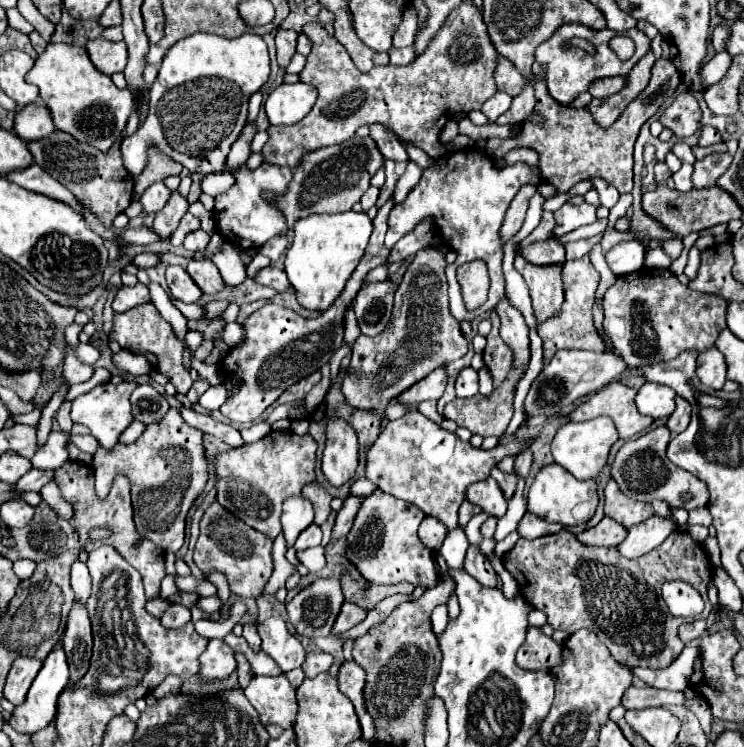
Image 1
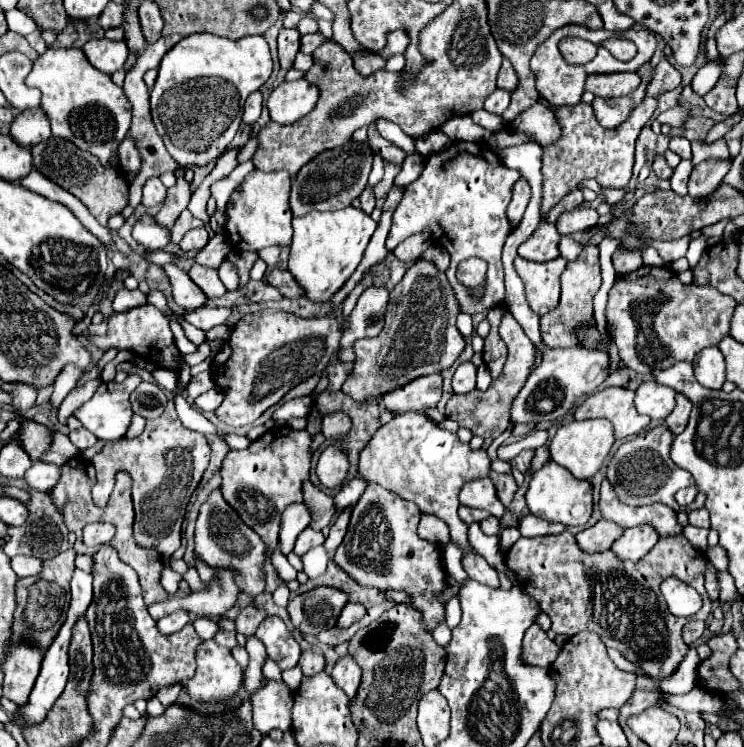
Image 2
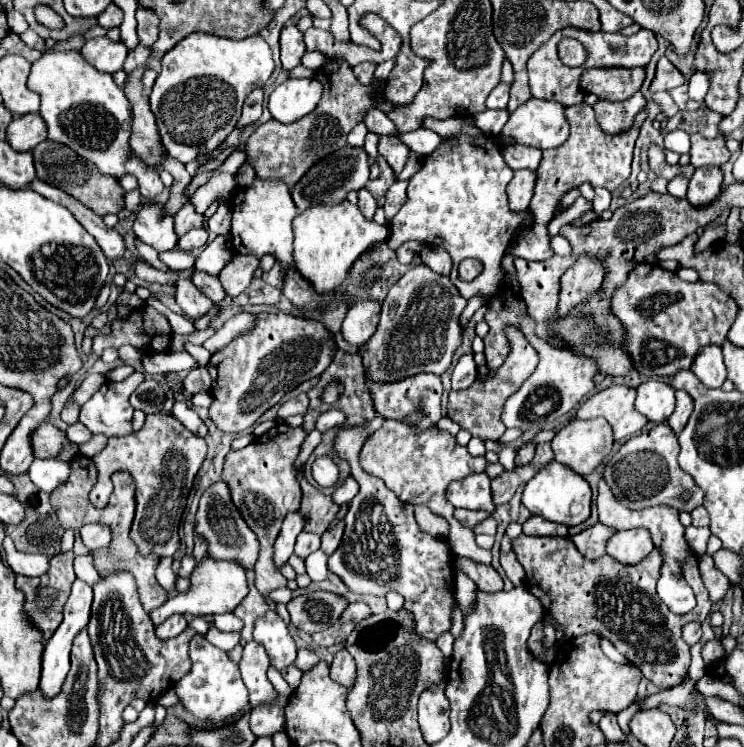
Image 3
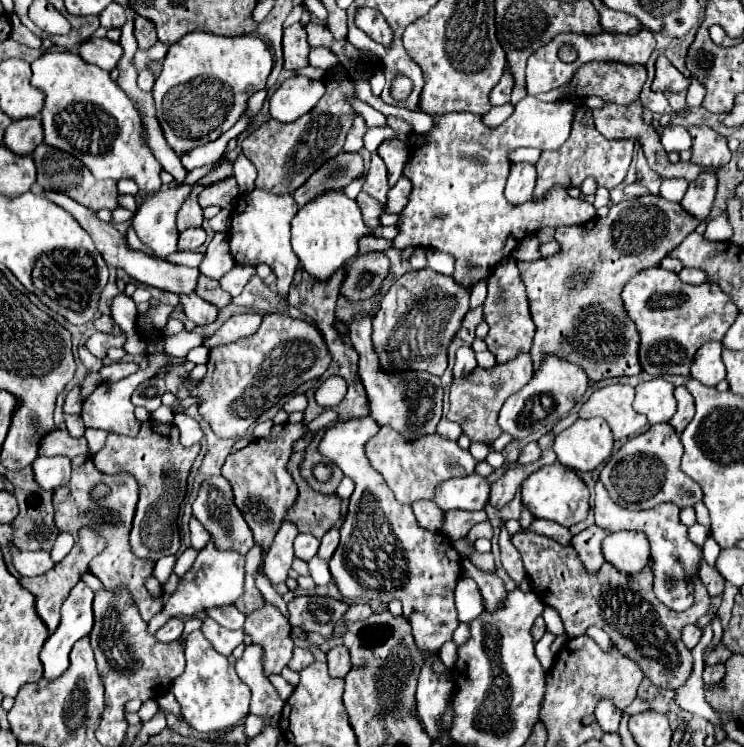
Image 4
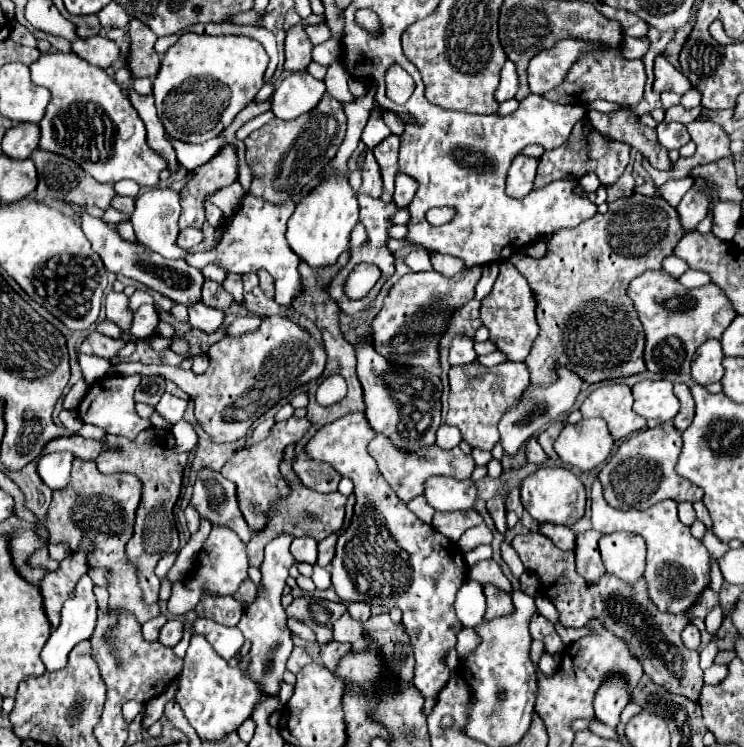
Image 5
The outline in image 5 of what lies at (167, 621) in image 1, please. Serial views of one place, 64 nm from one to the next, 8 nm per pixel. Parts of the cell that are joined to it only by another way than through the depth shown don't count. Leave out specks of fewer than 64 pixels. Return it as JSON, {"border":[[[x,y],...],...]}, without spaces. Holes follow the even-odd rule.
{"border":[[[168,620],[162,630],[160,630],[160,636],[158,640],[164,644],[164,646],[176,646],[178,640],[182,638],[182,622],[180,620]]]}

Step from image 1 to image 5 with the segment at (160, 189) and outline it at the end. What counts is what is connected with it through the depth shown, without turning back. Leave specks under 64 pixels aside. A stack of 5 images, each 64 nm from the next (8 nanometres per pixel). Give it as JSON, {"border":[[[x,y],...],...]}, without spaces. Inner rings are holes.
{"border":[[[48,52],[42,54],[34,64],[30,64],[32,82],[36,86],[46,86],[52,94],[46,114],[40,122],[40,148],[48,152],[62,154],[66,158],[72,158],[78,162],[92,178],[98,182],[118,182],[122,178],[134,180],[140,188],[156,188],[160,178],[158,174],[168,168],[166,160],[160,158],[146,142],[146,128],[140,120],[138,112],[132,108],[128,96],[122,92],[122,88],[110,78],[102,68],[88,64],[76,54],[64,54],[64,52]]]}

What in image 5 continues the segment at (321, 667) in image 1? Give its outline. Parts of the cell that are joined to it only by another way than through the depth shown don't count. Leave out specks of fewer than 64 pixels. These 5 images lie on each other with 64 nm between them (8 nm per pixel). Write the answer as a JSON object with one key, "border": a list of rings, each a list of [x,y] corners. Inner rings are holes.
{"border":[[[294,648],[292,654],[290,654],[290,658],[288,658],[288,670],[294,672],[294,674],[298,674],[310,662],[312,662],[312,658],[310,658],[310,654],[304,648]]]}

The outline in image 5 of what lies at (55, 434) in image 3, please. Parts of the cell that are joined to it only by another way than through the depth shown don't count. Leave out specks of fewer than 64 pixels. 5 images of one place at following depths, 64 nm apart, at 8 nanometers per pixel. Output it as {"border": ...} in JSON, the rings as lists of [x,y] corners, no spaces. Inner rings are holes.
{"border":[[[72,434],[72,436],[58,436],[58,438],[52,438],[46,446],[44,446],[44,452],[42,454],[52,454],[52,452],[72,452],[76,458],[82,458],[82,460],[96,460],[96,456],[100,454],[102,450],[102,442],[96,442],[96,440],[86,440],[78,434]]]}

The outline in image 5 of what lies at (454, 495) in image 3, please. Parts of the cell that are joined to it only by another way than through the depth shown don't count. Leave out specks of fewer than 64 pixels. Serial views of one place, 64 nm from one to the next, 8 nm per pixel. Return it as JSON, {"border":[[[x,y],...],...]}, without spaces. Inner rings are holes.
{"border":[[[430,478],[426,482],[426,500],[436,510],[472,510],[478,500],[476,484],[454,478]]]}

